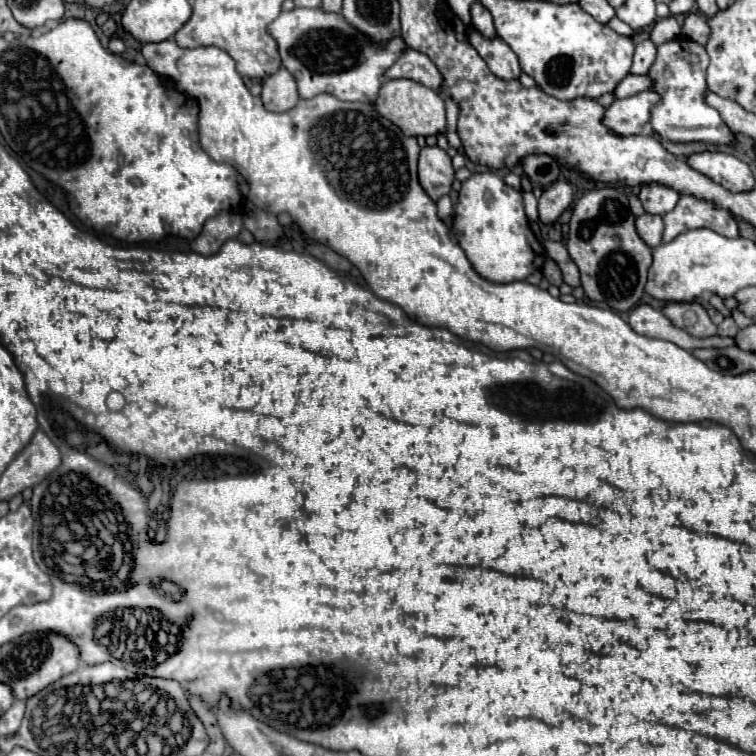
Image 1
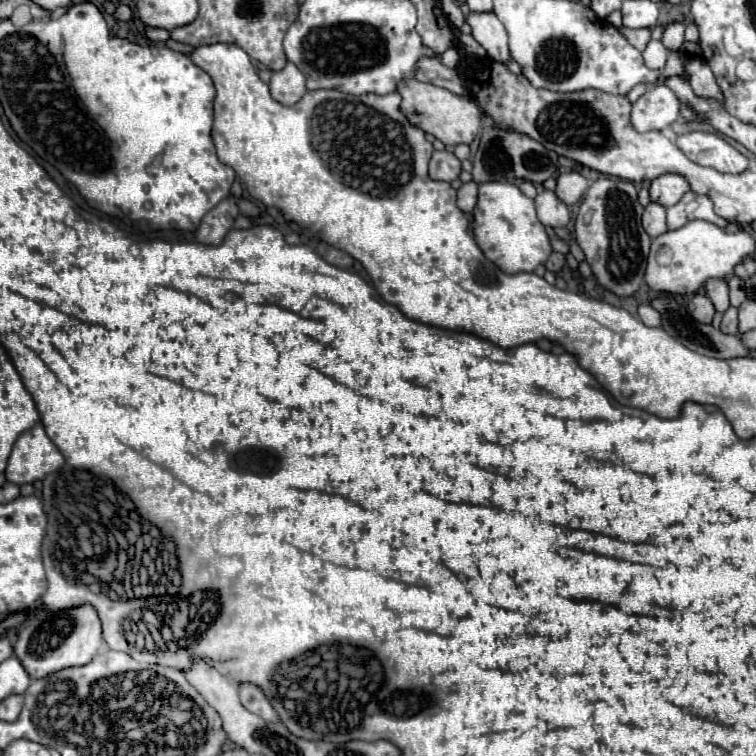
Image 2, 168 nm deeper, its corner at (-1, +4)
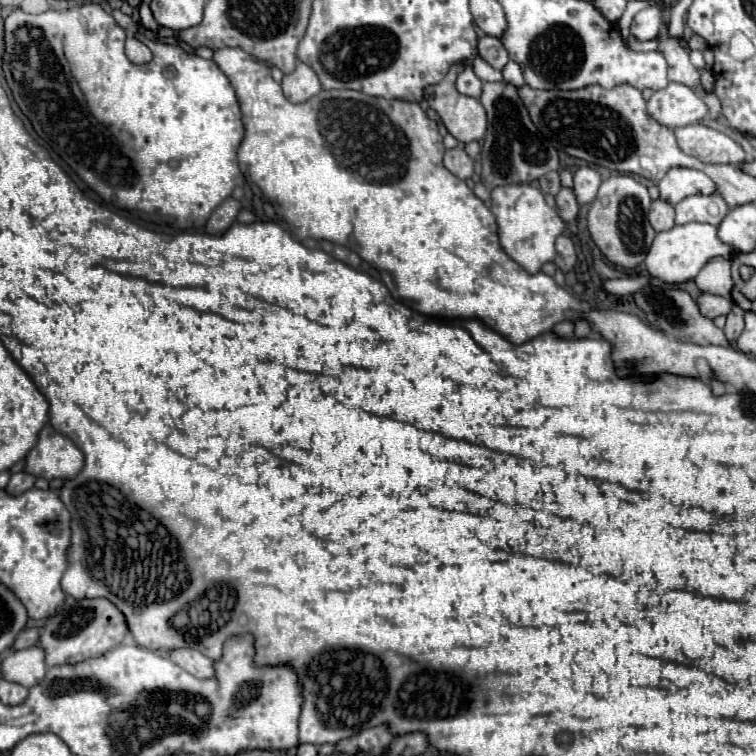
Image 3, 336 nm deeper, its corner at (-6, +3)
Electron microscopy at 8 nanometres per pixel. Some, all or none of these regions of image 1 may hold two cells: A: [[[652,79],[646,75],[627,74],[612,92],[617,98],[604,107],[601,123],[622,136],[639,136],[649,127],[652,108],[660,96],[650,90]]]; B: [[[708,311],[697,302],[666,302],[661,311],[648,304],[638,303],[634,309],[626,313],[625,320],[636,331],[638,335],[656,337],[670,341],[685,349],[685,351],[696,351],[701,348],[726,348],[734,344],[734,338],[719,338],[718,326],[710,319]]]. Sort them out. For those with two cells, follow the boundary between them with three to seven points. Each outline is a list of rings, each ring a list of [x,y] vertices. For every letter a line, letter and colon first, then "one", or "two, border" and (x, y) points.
A: two, border (649, 90), (640, 90), (627, 97), (617, 98)
B: two, border (659, 312), (674, 326), (686, 330), (694, 336), (717, 336)

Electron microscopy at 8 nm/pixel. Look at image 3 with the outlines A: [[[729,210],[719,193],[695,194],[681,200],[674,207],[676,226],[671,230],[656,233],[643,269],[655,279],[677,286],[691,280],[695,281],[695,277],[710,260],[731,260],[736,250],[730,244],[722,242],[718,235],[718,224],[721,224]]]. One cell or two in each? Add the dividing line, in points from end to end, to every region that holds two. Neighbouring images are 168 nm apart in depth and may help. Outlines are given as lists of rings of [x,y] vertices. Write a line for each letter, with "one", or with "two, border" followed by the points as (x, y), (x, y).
A: two, border (676, 225), (688, 221), (700, 221), (717, 226)

